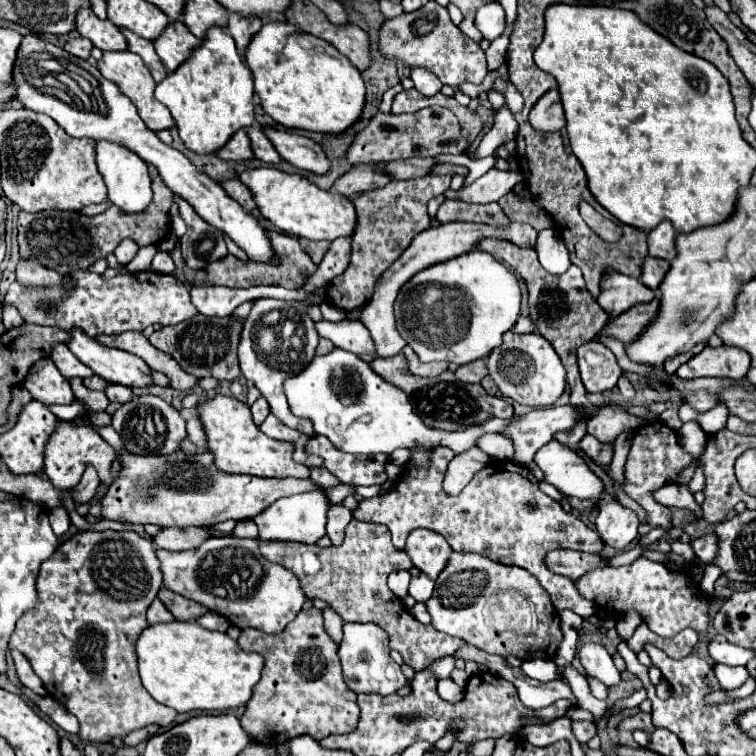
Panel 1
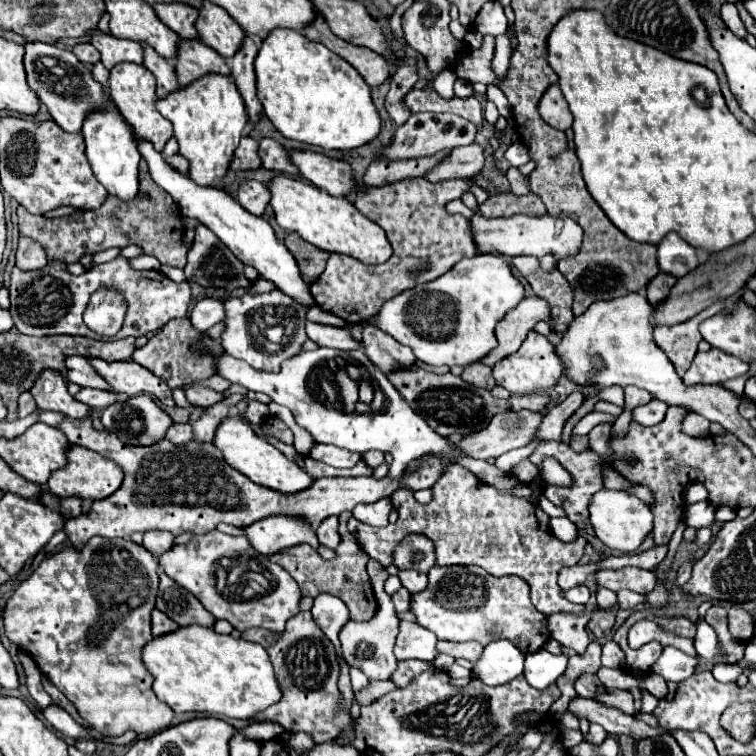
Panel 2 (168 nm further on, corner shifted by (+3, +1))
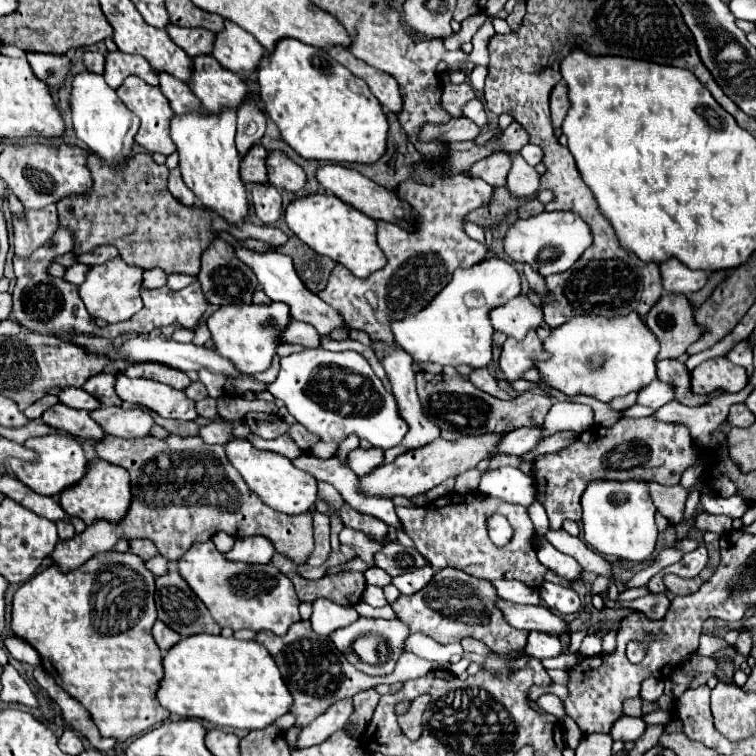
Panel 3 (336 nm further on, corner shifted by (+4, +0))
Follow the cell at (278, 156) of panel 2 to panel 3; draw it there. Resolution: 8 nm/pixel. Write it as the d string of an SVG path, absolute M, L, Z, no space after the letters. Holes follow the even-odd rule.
M271 152L267 158L267 170L269 170L269 182L281 190L287 192L299 192L307 184L307 176L301 166L297 166L291 158L287 158L283 152Z

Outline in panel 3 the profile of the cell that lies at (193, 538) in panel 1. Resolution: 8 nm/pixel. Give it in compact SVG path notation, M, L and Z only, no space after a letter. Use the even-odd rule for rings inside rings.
M129 540L129 550L131 550L131 554L137 554L143 560L157 556L157 548L151 540Z

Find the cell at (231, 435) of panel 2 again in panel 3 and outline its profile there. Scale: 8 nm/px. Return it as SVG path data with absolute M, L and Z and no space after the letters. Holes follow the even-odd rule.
M233 438L231 442L227 442L225 448L231 464L239 470L239 474L243 476L251 492L255 492L259 500L263 500L263 504L291 516L303 514L313 508L317 500L317 480L311 474L295 468L289 458L275 452L257 450L247 440L239 440L239 438Z

